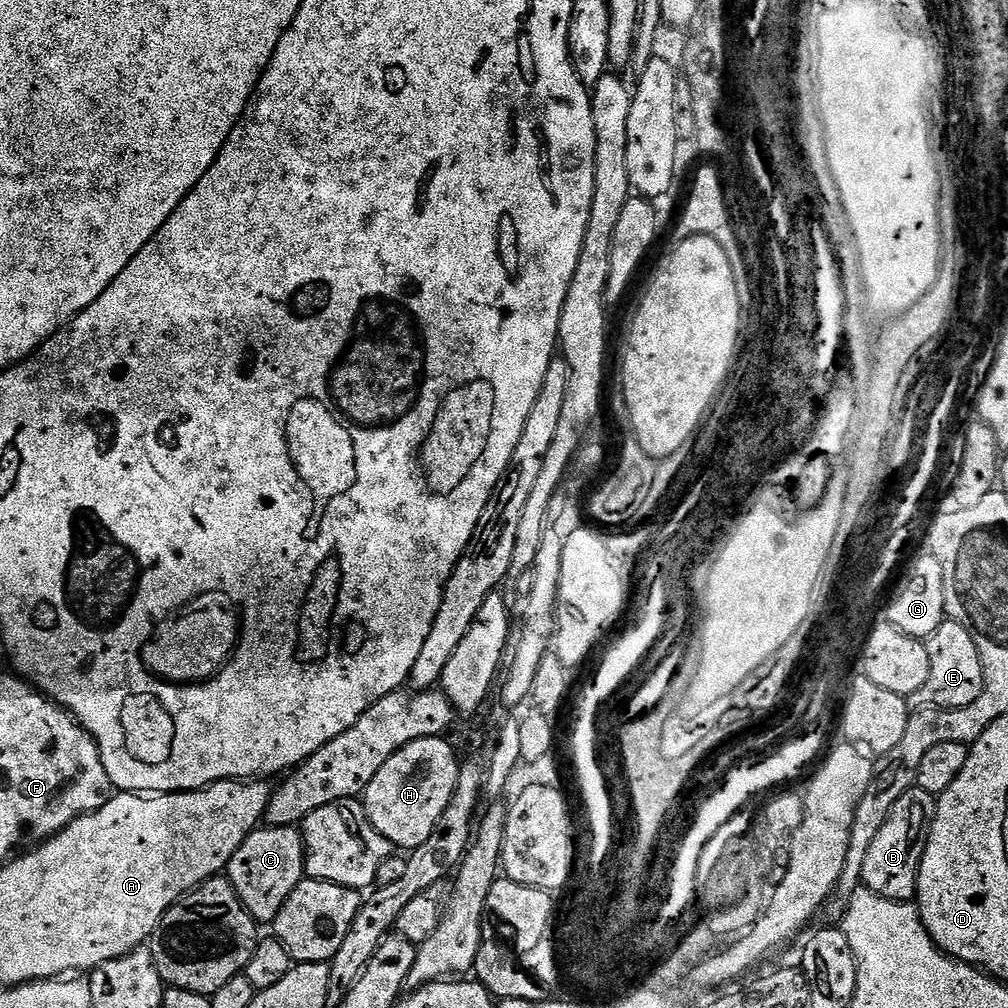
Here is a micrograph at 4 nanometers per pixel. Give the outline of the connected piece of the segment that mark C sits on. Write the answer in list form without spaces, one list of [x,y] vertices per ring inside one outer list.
[[[296,826],[257,827],[230,858],[226,869],[227,876],[241,906],[245,908],[243,911],[261,925],[271,925],[278,910],[282,910],[286,898],[290,898],[301,880],[305,879],[303,831]]]

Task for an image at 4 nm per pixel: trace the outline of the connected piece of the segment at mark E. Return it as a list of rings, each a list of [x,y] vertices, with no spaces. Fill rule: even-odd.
[[[945,619],[944,624],[938,626],[938,630],[934,630],[934,634],[928,637],[926,643],[930,654],[930,678],[926,678],[926,686],[922,686],[922,690],[907,697],[909,709],[970,706],[970,702],[974,702],[974,698],[978,698],[978,694],[982,694],[984,689],[982,658],[978,654],[978,646],[974,646],[974,638],[970,634],[970,630],[956,620]]]

